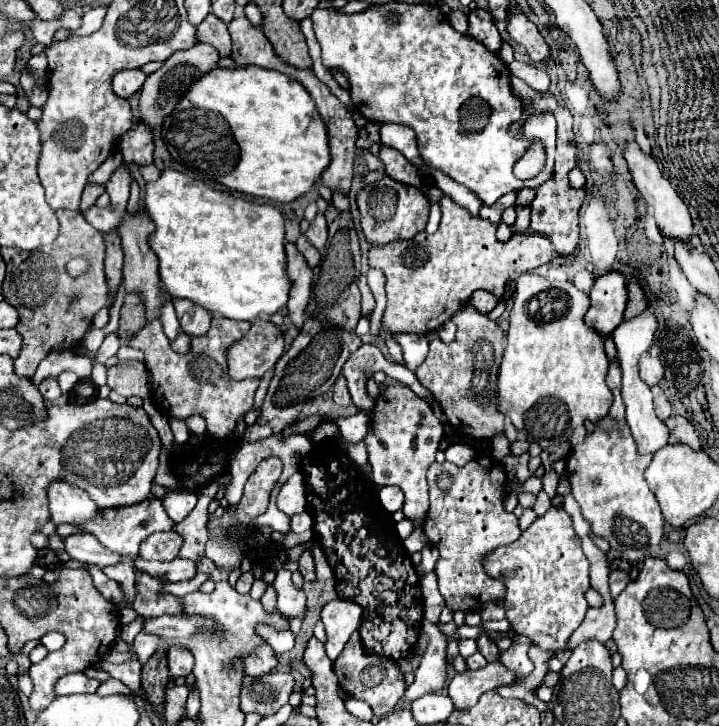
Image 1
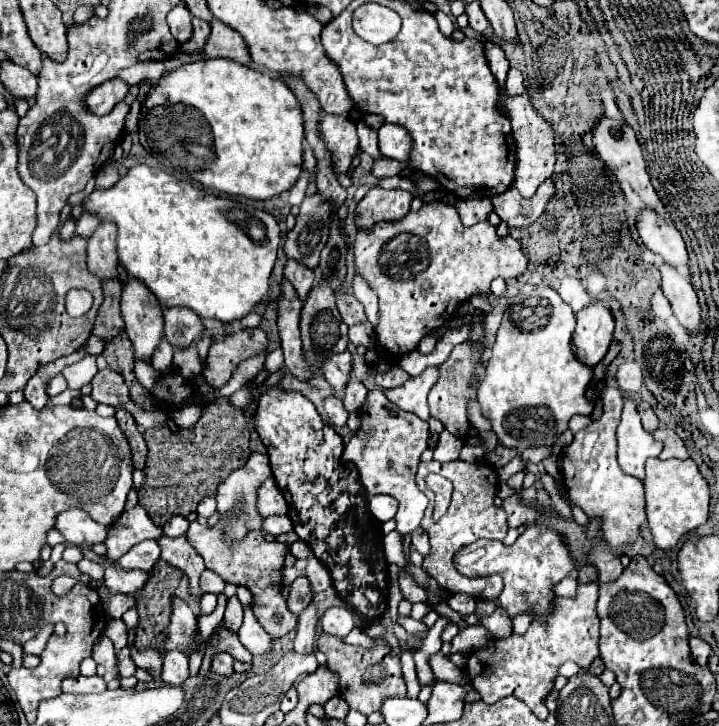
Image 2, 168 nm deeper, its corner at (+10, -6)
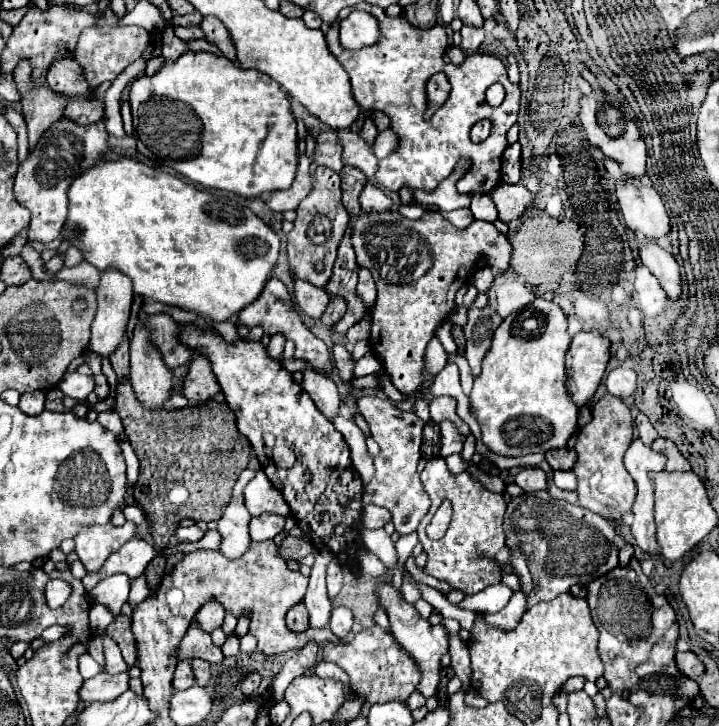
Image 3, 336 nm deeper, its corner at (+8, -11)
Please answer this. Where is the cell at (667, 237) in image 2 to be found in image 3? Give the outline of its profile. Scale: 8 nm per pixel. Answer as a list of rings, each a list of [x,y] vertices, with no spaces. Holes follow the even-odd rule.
[[[627,178],[615,184],[615,194],[625,216],[625,224],[645,240],[669,238],[669,216],[657,190],[643,178]]]

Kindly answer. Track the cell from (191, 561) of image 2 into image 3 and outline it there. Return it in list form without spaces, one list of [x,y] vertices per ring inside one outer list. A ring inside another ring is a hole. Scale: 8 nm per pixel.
[[[195,622],[189,626],[187,634],[183,636],[183,644],[179,644],[179,660],[191,660],[191,656],[199,656],[211,664],[223,662],[223,652],[219,646],[211,642],[211,636],[203,632]]]

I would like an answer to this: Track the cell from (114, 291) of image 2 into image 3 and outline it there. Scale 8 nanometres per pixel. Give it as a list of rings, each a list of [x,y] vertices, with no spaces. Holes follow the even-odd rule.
[[[123,338],[121,346],[117,348],[117,352],[111,354],[109,362],[111,362],[111,366],[113,366],[113,370],[115,370],[119,380],[129,376],[129,340],[127,338]]]

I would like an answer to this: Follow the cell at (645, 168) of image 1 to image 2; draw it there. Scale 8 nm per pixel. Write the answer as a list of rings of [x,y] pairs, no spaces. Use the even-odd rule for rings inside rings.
[[[603,117],[601,123],[593,129],[593,145],[601,157],[601,161],[611,169],[611,173],[615,175],[617,181],[627,181],[631,185],[631,189],[641,197],[645,207],[657,207],[661,203],[661,199],[657,197],[649,175],[647,175],[647,167],[645,167],[645,159],[641,153],[641,147],[637,143],[637,137],[633,133],[633,129],[621,121],[615,119],[607,119]]]

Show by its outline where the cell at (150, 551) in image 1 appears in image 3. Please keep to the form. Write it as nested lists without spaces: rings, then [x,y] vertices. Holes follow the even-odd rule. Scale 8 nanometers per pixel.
[[[113,574],[105,580],[101,580],[91,592],[91,600],[107,606],[113,616],[119,616],[121,606],[127,602],[129,594],[129,576],[125,574]]]

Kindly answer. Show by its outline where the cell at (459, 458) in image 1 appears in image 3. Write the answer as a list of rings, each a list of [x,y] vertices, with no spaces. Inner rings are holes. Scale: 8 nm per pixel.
[[[443,422],[441,424],[441,456],[451,456],[451,454],[459,454],[463,450],[465,444],[465,436],[459,432],[459,428],[451,422]]]

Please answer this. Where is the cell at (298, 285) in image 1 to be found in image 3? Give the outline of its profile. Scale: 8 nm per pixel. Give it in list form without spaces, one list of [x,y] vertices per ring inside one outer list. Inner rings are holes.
[[[303,370],[303,384],[301,386],[311,396],[311,400],[315,402],[315,406],[319,408],[319,412],[323,416],[333,420],[335,414],[339,414],[341,394],[329,376],[317,374],[313,370]]]

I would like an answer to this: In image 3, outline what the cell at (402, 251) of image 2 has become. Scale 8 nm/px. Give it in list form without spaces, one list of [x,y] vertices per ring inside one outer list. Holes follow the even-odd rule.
[[[397,210],[349,218],[357,264],[371,272],[377,286],[369,346],[383,362],[383,370],[389,374],[393,386],[409,396],[409,400],[397,404],[397,408],[413,412],[413,402],[429,394],[419,392],[421,384],[429,380],[423,372],[425,348],[435,336],[437,326],[453,312],[457,290],[467,282],[477,262],[491,266],[493,272],[505,272],[509,268],[511,244],[491,222],[473,220],[473,224],[459,230],[439,212],[425,212],[421,220],[407,220]]]

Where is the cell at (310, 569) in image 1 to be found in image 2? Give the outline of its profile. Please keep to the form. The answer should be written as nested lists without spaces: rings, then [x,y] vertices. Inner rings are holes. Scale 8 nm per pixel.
[[[305,575],[297,577],[293,583],[291,583],[291,593],[289,593],[289,599],[287,599],[287,607],[293,611],[293,613],[301,613],[309,603],[311,603],[311,587],[309,587],[309,579]]]

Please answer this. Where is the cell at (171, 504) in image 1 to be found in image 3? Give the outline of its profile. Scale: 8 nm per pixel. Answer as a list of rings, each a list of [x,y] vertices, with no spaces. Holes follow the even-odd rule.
[[[195,524],[189,526],[189,528],[177,528],[175,534],[177,534],[179,542],[197,542],[197,540],[201,540],[205,536],[205,532]]]

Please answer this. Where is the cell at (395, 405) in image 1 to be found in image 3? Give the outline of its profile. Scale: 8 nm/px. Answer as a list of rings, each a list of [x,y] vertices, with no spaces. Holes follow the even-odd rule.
[[[361,396],[357,398],[357,412],[367,420],[371,428],[373,440],[381,446],[379,456],[375,458],[375,478],[367,486],[367,496],[373,504],[383,506],[391,512],[395,530],[399,534],[409,534],[415,532],[417,524],[421,518],[427,514],[431,500],[419,480],[417,474],[417,462],[421,458],[421,432],[425,422],[413,414],[413,412],[403,412],[393,406],[391,400],[379,398],[379,396]]]

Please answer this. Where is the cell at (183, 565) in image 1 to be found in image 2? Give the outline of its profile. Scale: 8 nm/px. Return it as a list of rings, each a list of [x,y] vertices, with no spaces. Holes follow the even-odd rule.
[[[101,557],[99,565],[105,571],[105,585],[115,593],[135,593],[145,587],[145,579],[149,579],[147,571],[127,571],[109,557]]]

